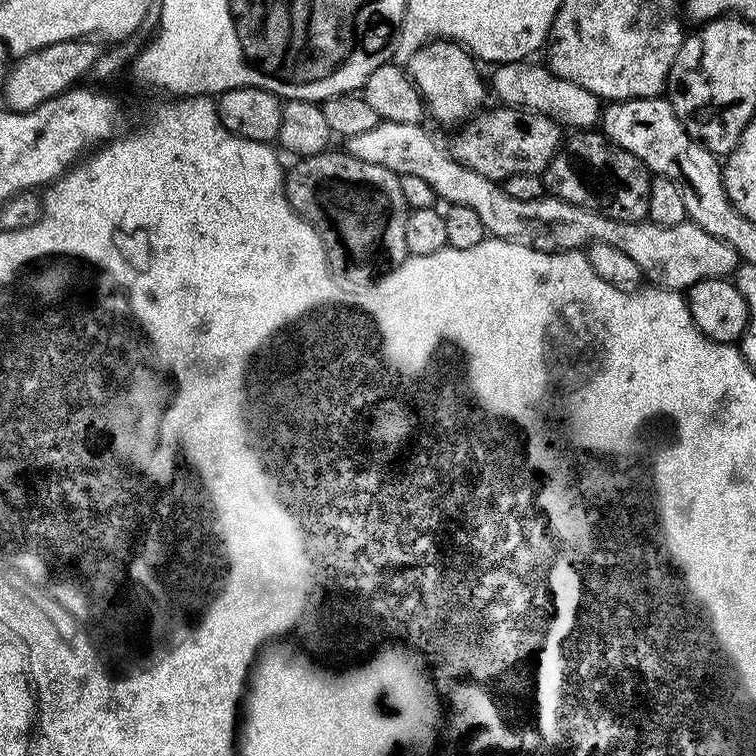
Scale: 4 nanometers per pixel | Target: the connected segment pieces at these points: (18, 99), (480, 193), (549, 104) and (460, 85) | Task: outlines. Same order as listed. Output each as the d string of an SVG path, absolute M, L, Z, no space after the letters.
M92 38L63 40L19 57L9 67L8 77L2 85L4 100L8 103L5 105L13 112L29 112L42 106L42 102L54 100L69 88L77 87L83 76L93 75L101 58L102 49L95 43L97 41Z
M381 120L374 130L347 137L346 150L362 162L374 162L374 166L386 166L395 176L415 174L430 185L430 190L445 205L467 206L482 218L485 233L502 240L514 240L534 250L543 252L570 252L595 244L597 240L610 246L618 246L638 265L641 277L648 276L653 285L673 290L687 290L694 282L706 278L731 277L738 267L738 257L729 244L714 234L706 234L702 226L685 222L678 226L658 226L651 222L631 224L611 220L602 214L594 214L582 206L574 206L557 196L542 195L534 202L521 202L510 198L497 181L482 178L474 170L462 166L447 147L444 148L424 128L415 122L390 122Z
M513 62L493 67L490 88L496 91L501 105L514 108L528 108L538 114L546 114L550 119L568 130L592 130L601 123L602 101L590 90L554 74L543 63Z
M431 40L410 58L406 71L411 83L424 94L432 106L432 116L440 124L463 125L485 107L486 80L480 77L481 65L467 48L453 40Z

